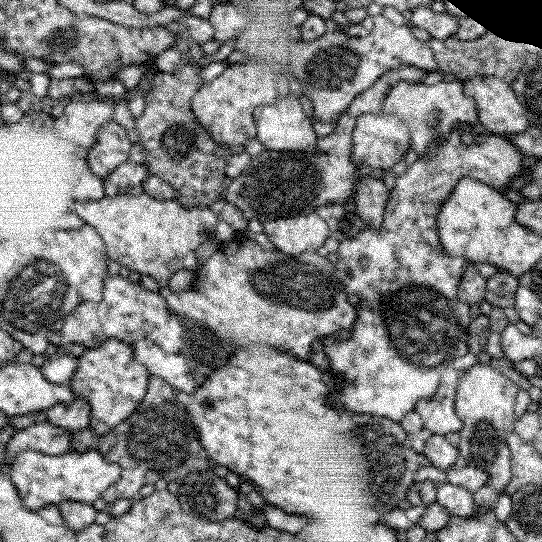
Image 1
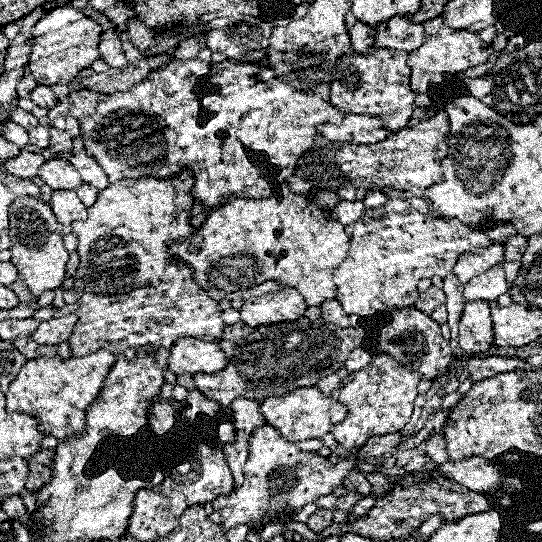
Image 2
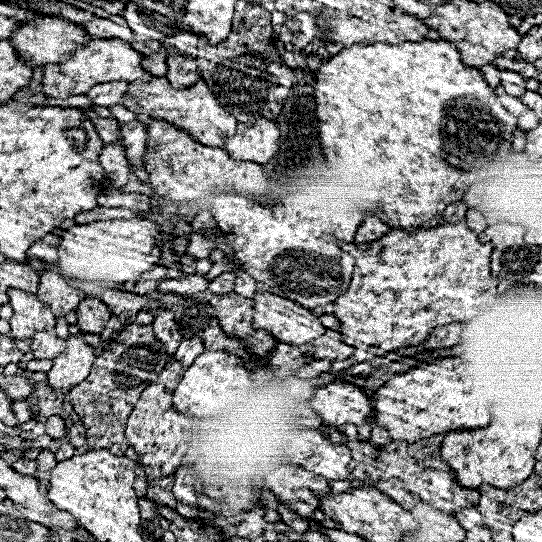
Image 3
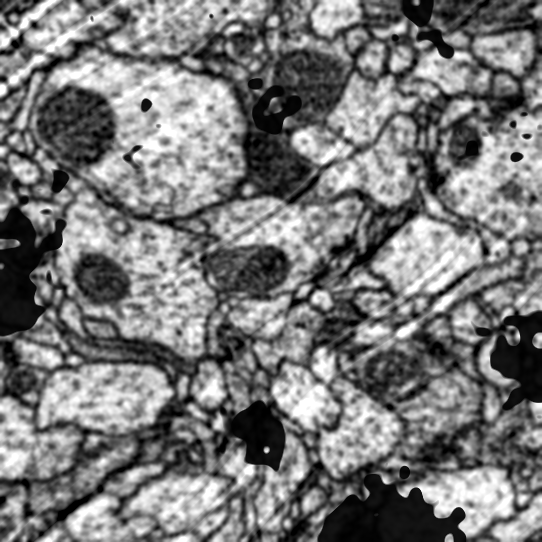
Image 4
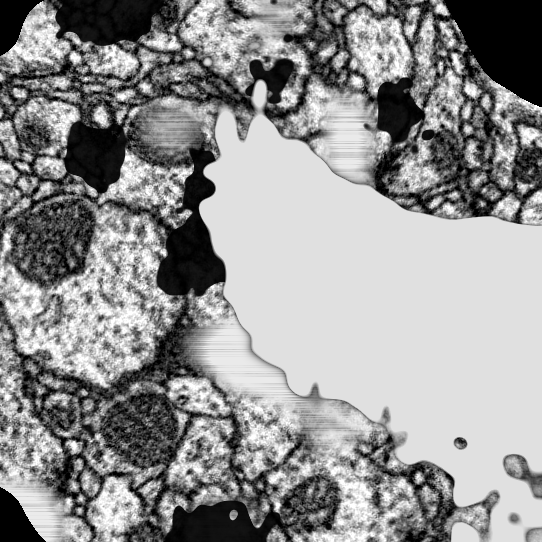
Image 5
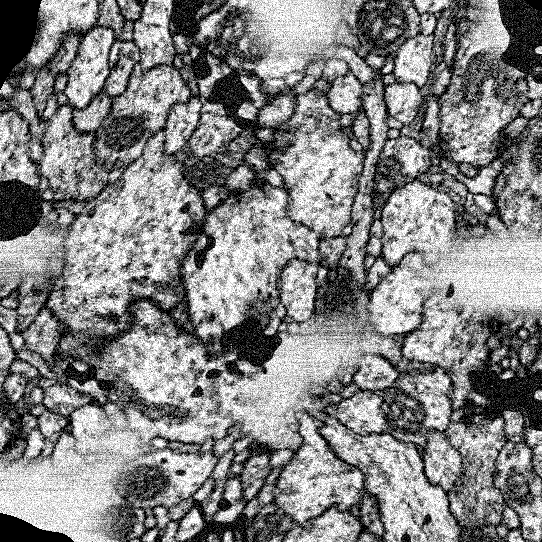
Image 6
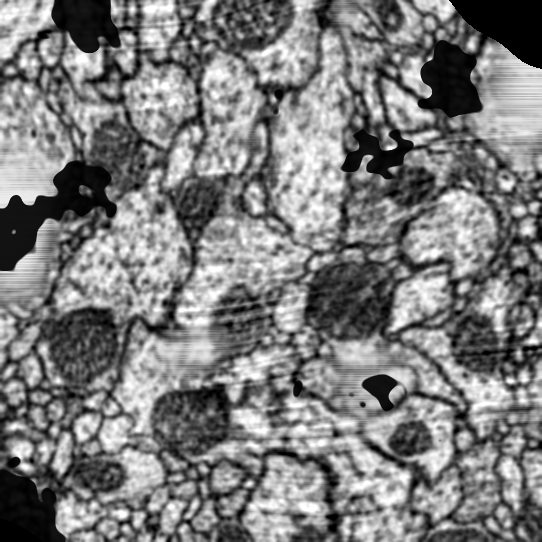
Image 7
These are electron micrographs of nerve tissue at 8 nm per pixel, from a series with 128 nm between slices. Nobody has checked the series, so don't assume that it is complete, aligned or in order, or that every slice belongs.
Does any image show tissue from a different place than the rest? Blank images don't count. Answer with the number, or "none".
none

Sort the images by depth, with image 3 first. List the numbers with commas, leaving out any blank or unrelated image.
3, 4, 5, 1, 7, 2, 6

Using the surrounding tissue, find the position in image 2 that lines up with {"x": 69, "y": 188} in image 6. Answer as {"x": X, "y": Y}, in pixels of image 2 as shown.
{"x": 291, "y": 38}

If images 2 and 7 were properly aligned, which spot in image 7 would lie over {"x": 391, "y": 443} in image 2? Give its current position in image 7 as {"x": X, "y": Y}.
{"x": 501, "y": 216}

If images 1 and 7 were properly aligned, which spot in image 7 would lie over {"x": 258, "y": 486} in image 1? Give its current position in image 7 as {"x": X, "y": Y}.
{"x": 75, "y": 257}

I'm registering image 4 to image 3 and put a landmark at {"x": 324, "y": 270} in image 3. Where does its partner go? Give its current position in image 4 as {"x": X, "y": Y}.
{"x": 234, "y": 262}

